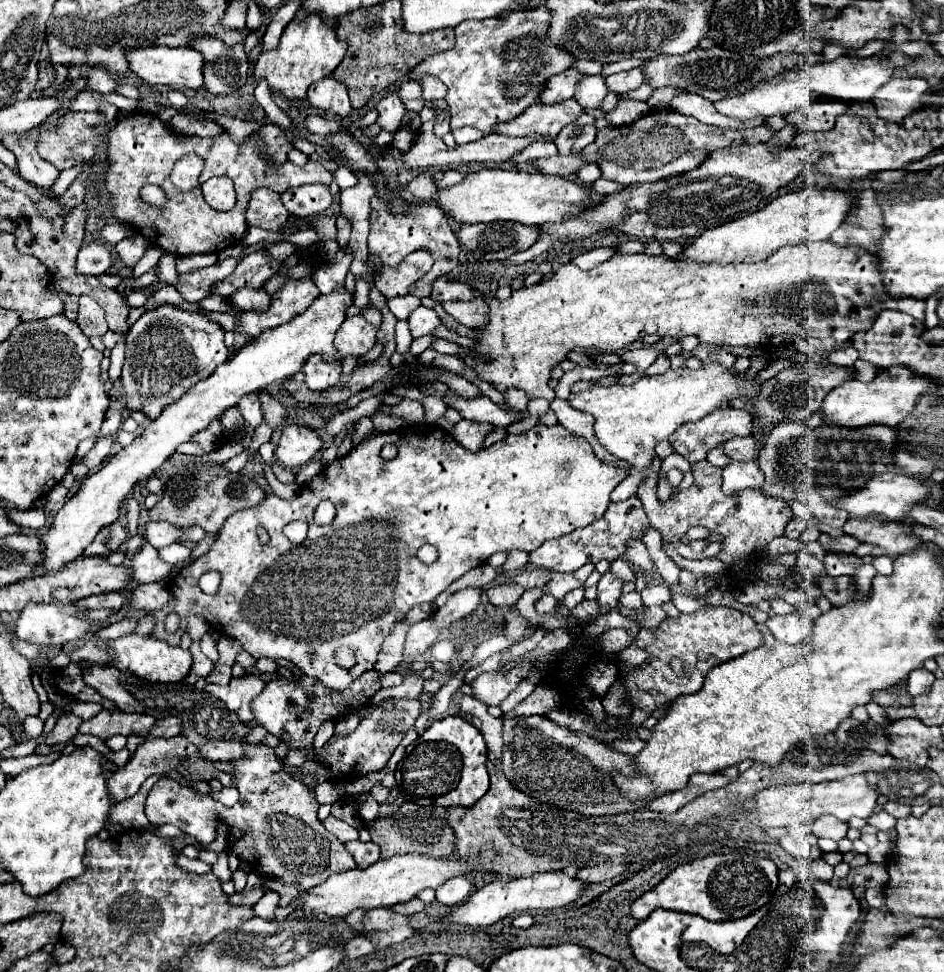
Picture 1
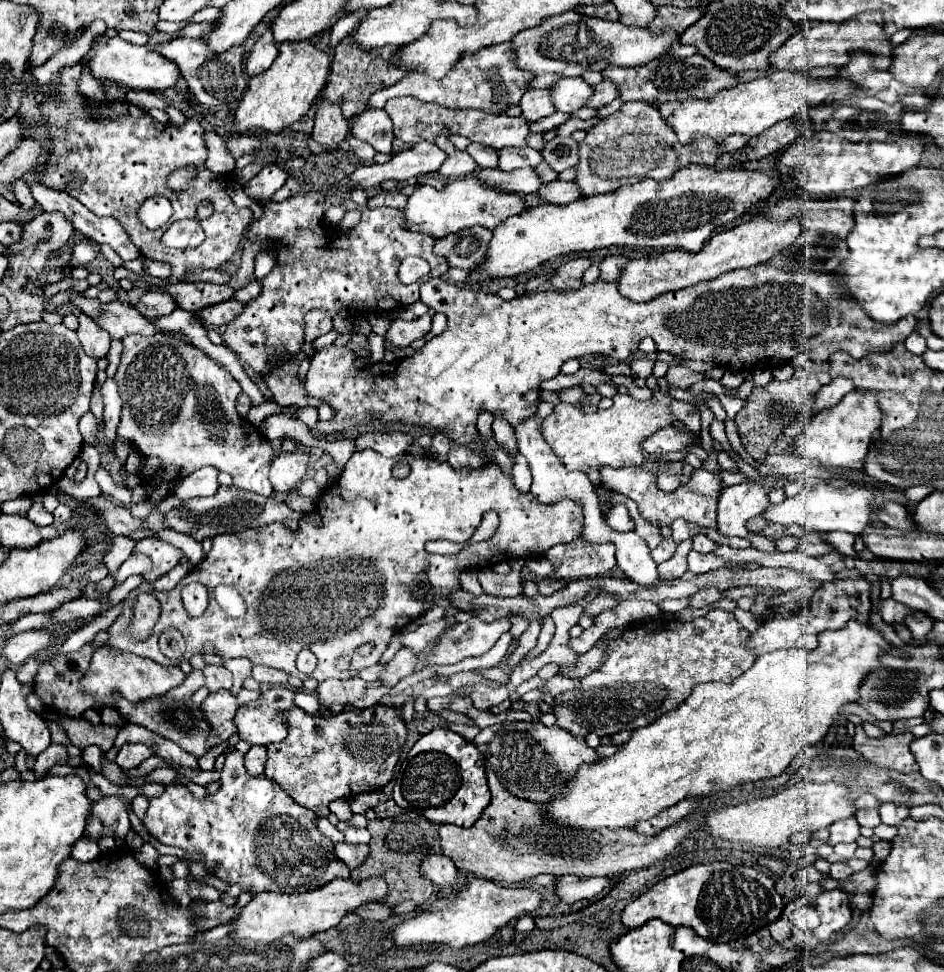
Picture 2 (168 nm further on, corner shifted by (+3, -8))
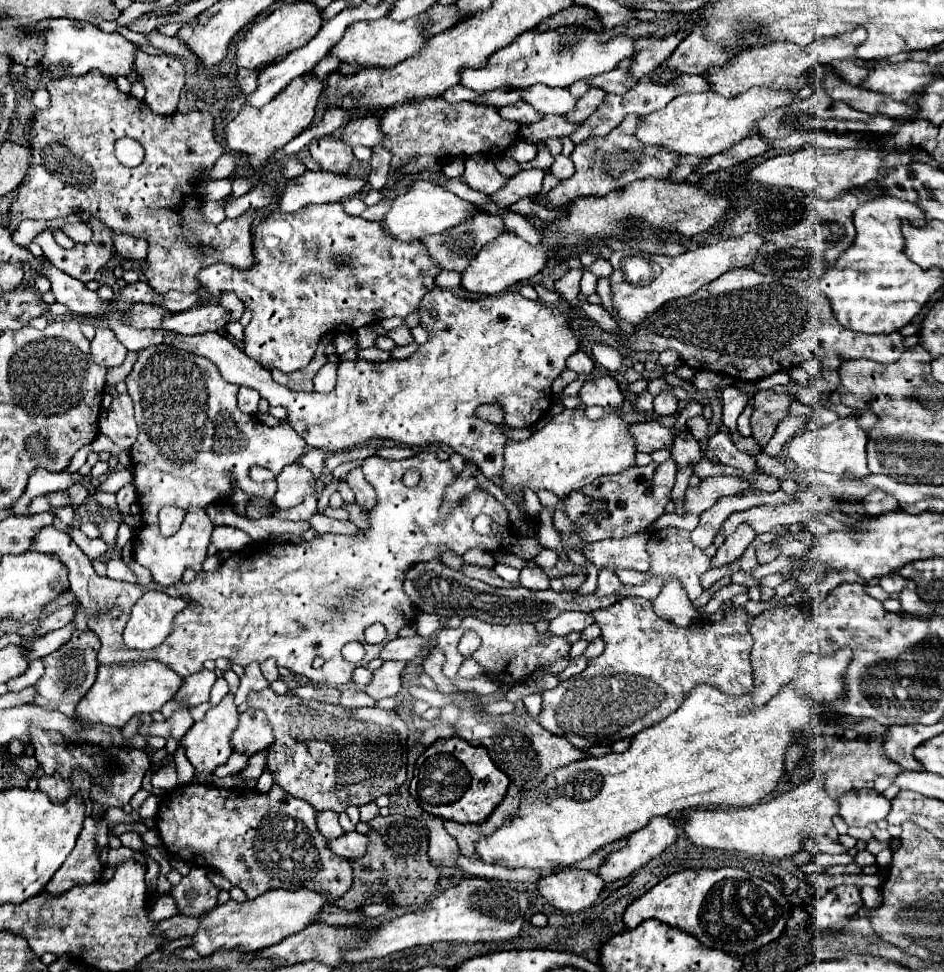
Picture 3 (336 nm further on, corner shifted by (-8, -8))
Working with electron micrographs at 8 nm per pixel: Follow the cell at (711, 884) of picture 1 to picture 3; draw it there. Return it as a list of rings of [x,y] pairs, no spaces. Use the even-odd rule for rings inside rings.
[[[701,868],[681,870],[661,880],[625,910],[623,922],[627,928],[635,928],[649,918],[657,918],[693,934],[709,948],[749,954],[777,940],[783,934],[789,916],[791,904],[775,884],[739,868]]]

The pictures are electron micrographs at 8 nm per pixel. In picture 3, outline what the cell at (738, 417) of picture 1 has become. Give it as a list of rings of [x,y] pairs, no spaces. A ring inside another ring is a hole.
[[[657,420],[631,426],[631,434],[637,442],[637,450],[647,454],[661,448],[669,448],[673,442],[673,428],[667,428]]]

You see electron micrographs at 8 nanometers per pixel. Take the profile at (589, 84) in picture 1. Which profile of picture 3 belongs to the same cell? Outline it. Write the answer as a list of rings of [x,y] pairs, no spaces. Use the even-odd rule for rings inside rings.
[[[531,86],[525,90],[523,100],[541,114],[567,114],[577,104],[577,98],[569,92],[569,88],[551,86]]]

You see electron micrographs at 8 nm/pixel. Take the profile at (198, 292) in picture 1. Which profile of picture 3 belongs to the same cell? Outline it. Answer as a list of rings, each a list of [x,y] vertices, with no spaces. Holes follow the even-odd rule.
[[[139,302],[137,306],[131,306],[131,312],[127,316],[127,322],[137,328],[159,328],[161,322],[171,314],[169,310],[161,310],[161,306],[149,306]]]

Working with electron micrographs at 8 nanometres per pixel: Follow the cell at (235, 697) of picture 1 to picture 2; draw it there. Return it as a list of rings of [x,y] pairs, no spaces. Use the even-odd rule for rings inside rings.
[[[218,690],[218,692],[212,692],[204,704],[202,704],[202,712],[204,712],[204,718],[208,720],[210,728],[212,728],[212,734],[208,736],[206,740],[206,746],[218,746],[222,744],[224,740],[220,740],[220,736],[224,729],[224,722],[232,720],[234,714],[238,710],[238,702],[236,702],[236,696],[230,694],[230,690]]]

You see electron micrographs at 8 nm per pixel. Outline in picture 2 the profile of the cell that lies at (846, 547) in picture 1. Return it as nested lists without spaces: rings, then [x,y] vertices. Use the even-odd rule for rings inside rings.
[[[804,534],[802,538],[798,538],[798,550],[804,552],[806,556],[818,558],[818,556],[828,554],[832,548],[826,542],[822,542],[818,534]]]

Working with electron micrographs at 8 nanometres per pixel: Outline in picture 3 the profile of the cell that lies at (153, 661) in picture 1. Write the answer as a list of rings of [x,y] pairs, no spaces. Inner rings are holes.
[[[143,660],[133,664],[101,664],[97,670],[97,682],[77,706],[77,720],[87,726],[103,722],[107,726],[121,728],[137,714],[151,714],[161,710],[161,706],[169,702],[181,686],[181,676],[157,660]]]

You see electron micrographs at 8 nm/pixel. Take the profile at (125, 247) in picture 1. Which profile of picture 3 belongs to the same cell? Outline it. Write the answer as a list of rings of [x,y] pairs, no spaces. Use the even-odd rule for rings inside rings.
[[[85,222],[68,223],[61,229],[69,238],[76,243],[86,244],[91,241],[93,232]]]

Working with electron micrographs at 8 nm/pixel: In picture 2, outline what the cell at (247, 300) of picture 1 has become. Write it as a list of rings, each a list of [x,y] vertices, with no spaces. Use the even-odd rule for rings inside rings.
[[[226,300],[226,302],[220,302],[220,304],[200,310],[196,316],[204,326],[210,326],[210,324],[222,326],[222,324],[228,324],[230,320],[234,320],[242,312],[242,306],[244,304],[240,304],[236,300]]]

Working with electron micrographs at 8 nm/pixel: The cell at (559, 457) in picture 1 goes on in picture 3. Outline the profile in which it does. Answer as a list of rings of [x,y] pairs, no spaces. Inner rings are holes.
[[[423,450],[417,456],[411,456],[405,460],[385,460],[381,456],[371,456],[371,458],[363,460],[361,470],[365,470],[365,480],[377,492],[375,506],[371,510],[367,510],[369,528],[359,530],[357,536],[317,534],[313,540],[301,542],[301,544],[279,544],[273,540],[253,542],[253,544],[249,544],[237,552],[239,562],[223,562],[221,568],[215,572],[199,572],[197,578],[189,584],[177,582],[169,588],[159,588],[159,590],[165,590],[167,594],[173,594],[173,596],[187,596],[189,604],[185,610],[181,610],[175,616],[173,630],[167,636],[167,640],[153,650],[131,650],[123,644],[123,638],[121,638],[123,628],[127,624],[127,602],[133,604],[141,596],[141,592],[137,588],[127,586],[127,582],[117,582],[111,578],[97,576],[93,566],[91,566],[91,560],[83,554],[83,550],[77,544],[71,542],[69,534],[57,530],[53,526],[41,528],[35,534],[31,548],[37,552],[57,554],[59,560],[67,566],[71,592],[79,598],[81,606],[89,614],[89,620],[87,620],[89,630],[93,630],[101,640],[101,650],[97,656],[101,664],[121,664],[121,662],[153,658],[153,660],[163,662],[167,668],[175,670],[181,678],[187,678],[189,674],[203,670],[205,660],[227,658],[231,664],[247,666],[249,662],[265,662],[267,658],[275,658],[277,666],[289,668],[301,676],[311,678],[313,682],[341,688],[341,686],[353,682],[351,674],[357,666],[365,666],[373,658],[379,658],[379,652],[383,650],[383,646],[389,640],[395,640],[401,628],[415,622],[417,608],[413,606],[413,602],[409,602],[409,596],[403,590],[403,580],[405,580],[411,566],[415,566],[419,562],[441,560],[441,554],[447,550],[453,550],[457,556],[463,556],[471,548],[479,548],[479,550],[485,550],[491,554],[497,552],[499,548],[503,548],[499,534],[481,536],[473,530],[473,520],[479,514],[491,516],[493,522],[499,524],[501,530],[505,530],[505,532],[509,532],[513,528],[505,508],[495,500],[495,496],[491,496],[489,492],[485,492],[481,488],[477,488],[473,494],[463,498],[457,504],[457,508],[453,508],[447,516],[441,514],[441,502],[445,496],[445,488],[451,486],[457,480],[457,476],[453,474],[449,462],[437,460],[435,452],[431,452],[431,450]],[[411,468],[421,472],[421,482],[413,488],[407,488],[401,482],[401,476]],[[113,606],[123,608],[123,614],[115,620],[111,620],[111,616],[109,616],[109,610]],[[375,622],[381,622],[387,628],[387,638],[381,644],[371,646],[371,644],[365,644],[363,632],[367,626],[371,626]],[[353,640],[357,640],[365,646],[365,658],[359,664],[351,664],[351,662],[345,662],[341,658],[343,644],[353,642]],[[315,656],[321,656],[325,660],[323,670],[315,670],[311,666]]]

